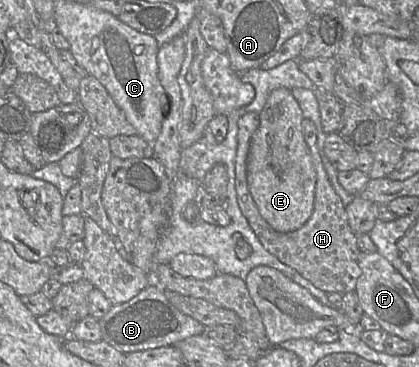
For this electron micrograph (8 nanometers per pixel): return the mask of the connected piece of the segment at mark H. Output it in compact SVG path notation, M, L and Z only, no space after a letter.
M248 112L244 114L238 121L238 149L235 163L235 187L237 193L237 200L243 215L247 218L251 228L259 238L264 248L271 254L276 256L282 263L292 267L299 272L305 279L309 280L315 287L324 292L339 292L345 294L347 292L355 291L358 278L361 276L362 270L359 266L359 255L361 253L356 234L351 230L348 224L346 207L341 198L334 190L322 159L318 150L317 131L315 124L307 118L302 121L302 131L304 139L309 147L312 155L313 164L317 174L317 181L315 187L314 210L308 221L298 230L288 233L281 233L272 228L272 226L261 216L259 209L254 201L248 186L248 155L250 152L251 139L260 124L260 113Z

